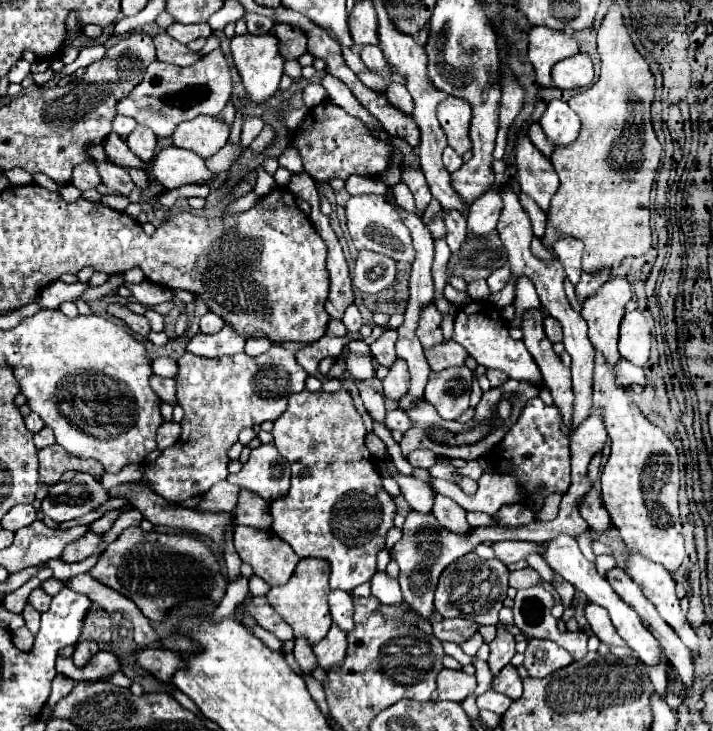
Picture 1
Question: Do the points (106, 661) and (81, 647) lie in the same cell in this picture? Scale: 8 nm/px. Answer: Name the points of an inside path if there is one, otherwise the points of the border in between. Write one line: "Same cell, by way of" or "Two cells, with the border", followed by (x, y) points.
Two cells, with the border (78, 668), (87, 667), (87, 665), (91, 663), (91, 659), (93, 659), (95, 655), (102, 649)

